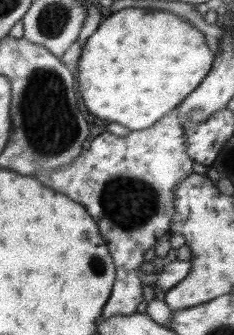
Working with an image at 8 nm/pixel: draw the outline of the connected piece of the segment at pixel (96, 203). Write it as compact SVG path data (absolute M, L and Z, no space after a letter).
M172 110L149 128L130 131L126 137L104 131L70 164L36 173L42 185L84 205L106 241L115 266L115 283L102 318L133 315L145 300L144 274L140 270L144 261L136 259L136 247L140 247L138 253L142 257L169 231L175 214L176 185L193 172L194 162L186 153L186 132Z

